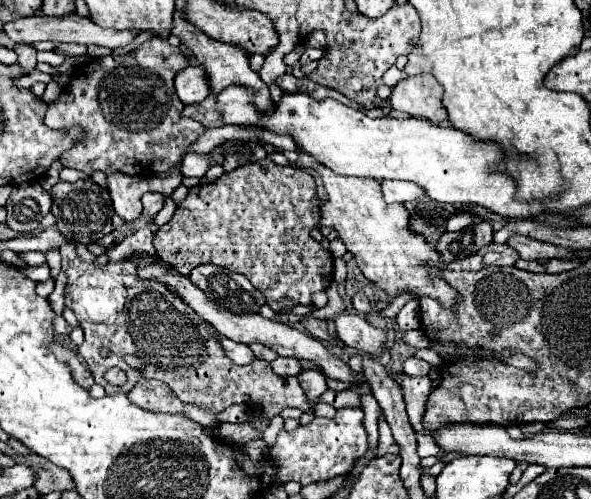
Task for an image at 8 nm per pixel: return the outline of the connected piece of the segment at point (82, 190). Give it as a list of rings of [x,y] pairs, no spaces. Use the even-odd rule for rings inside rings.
[[[79,179],[75,183],[59,181],[51,187],[51,195],[53,195],[51,213],[57,217],[57,229],[61,233],[67,233],[67,237],[71,237],[73,241],[93,243],[113,231],[111,217],[115,215],[115,211],[111,205],[111,197],[109,197],[107,189],[99,187],[91,179],[85,179],[85,181]]]

